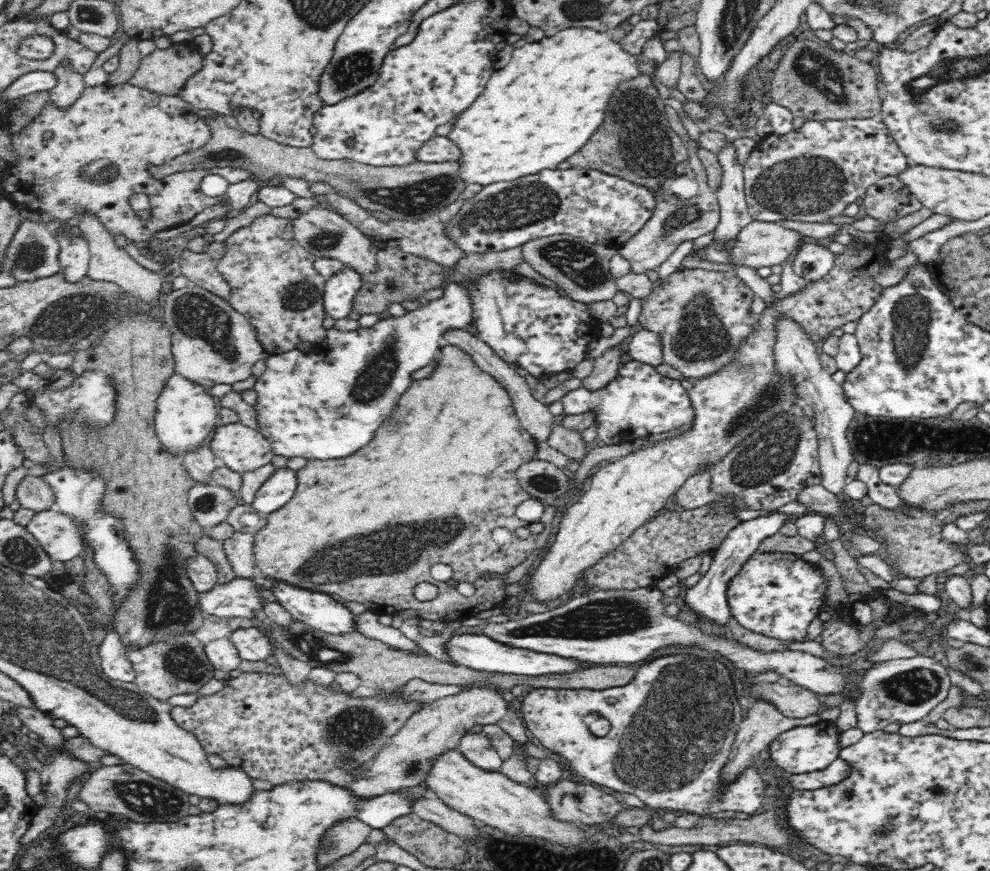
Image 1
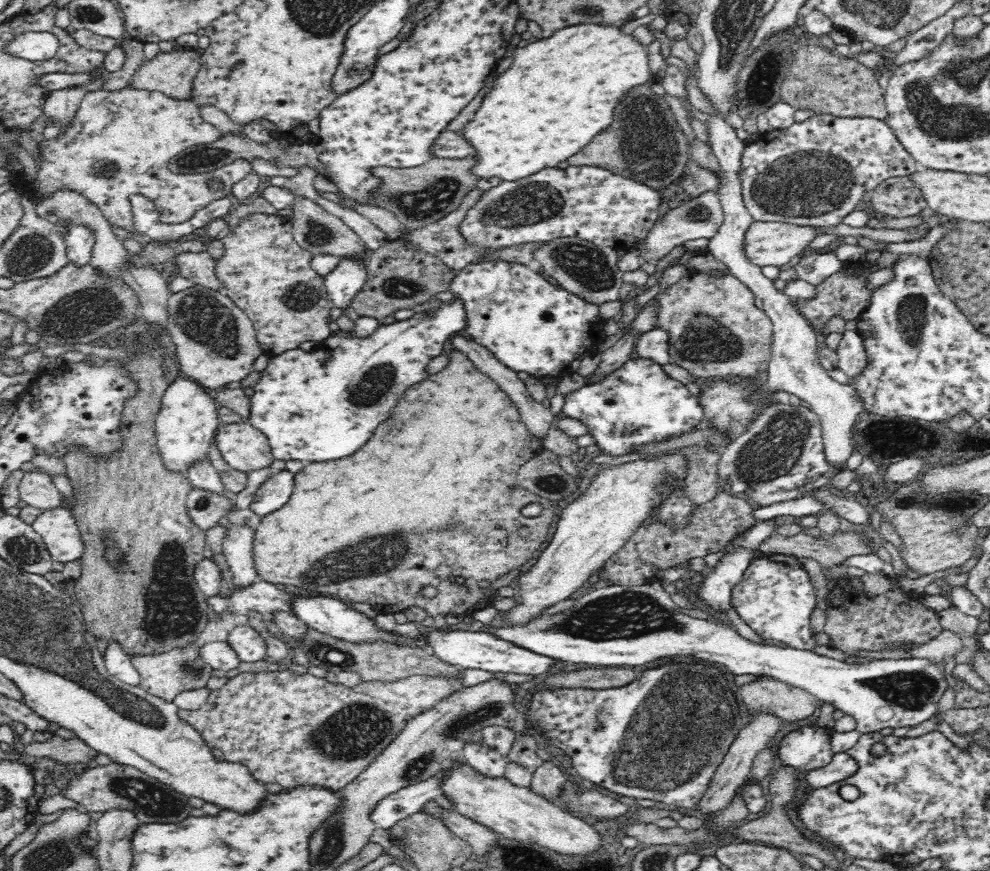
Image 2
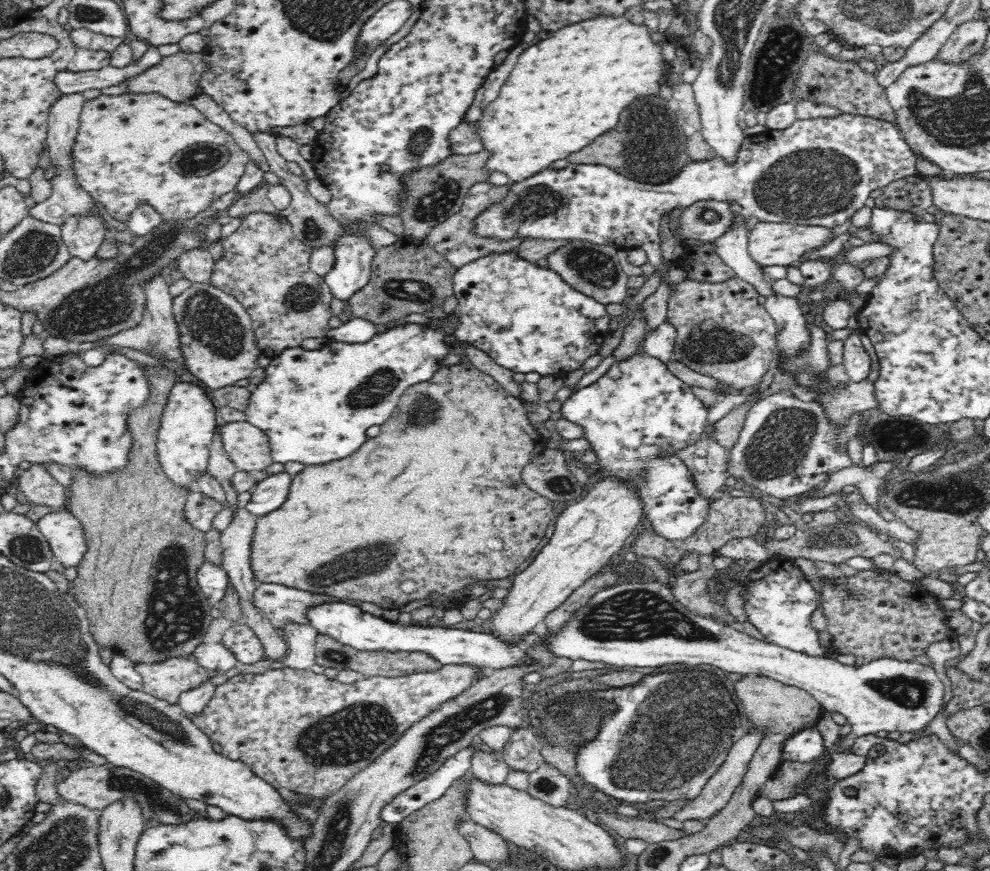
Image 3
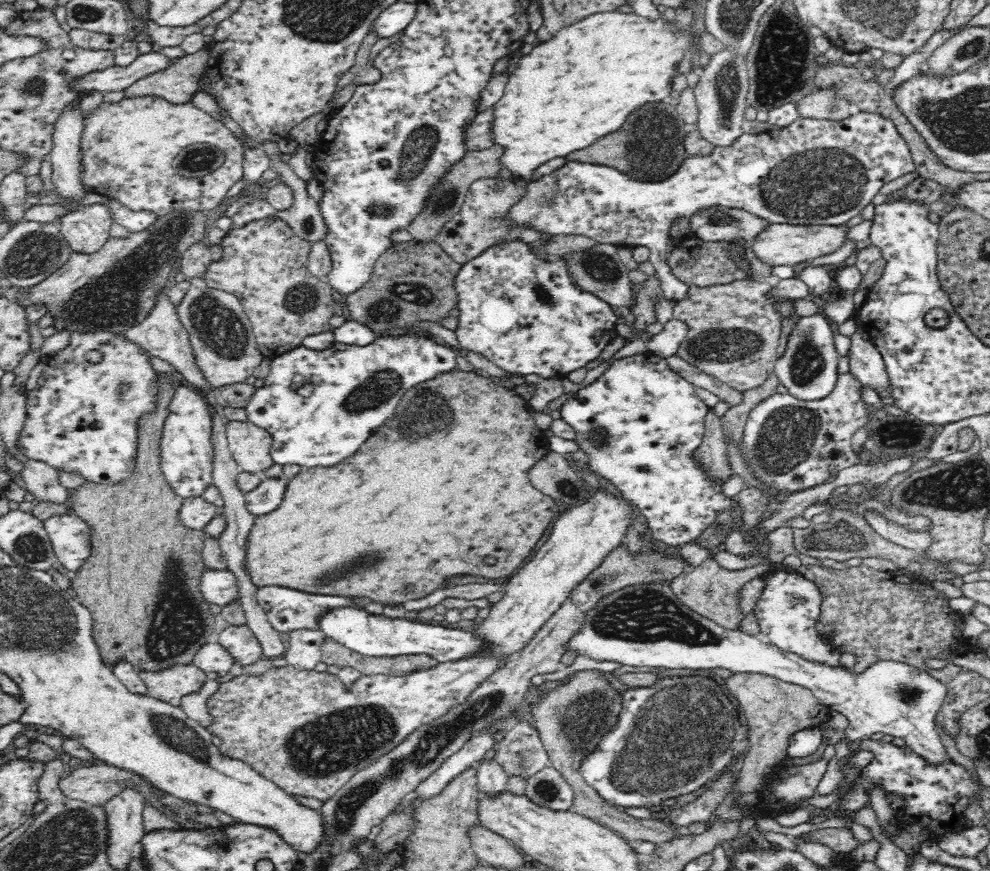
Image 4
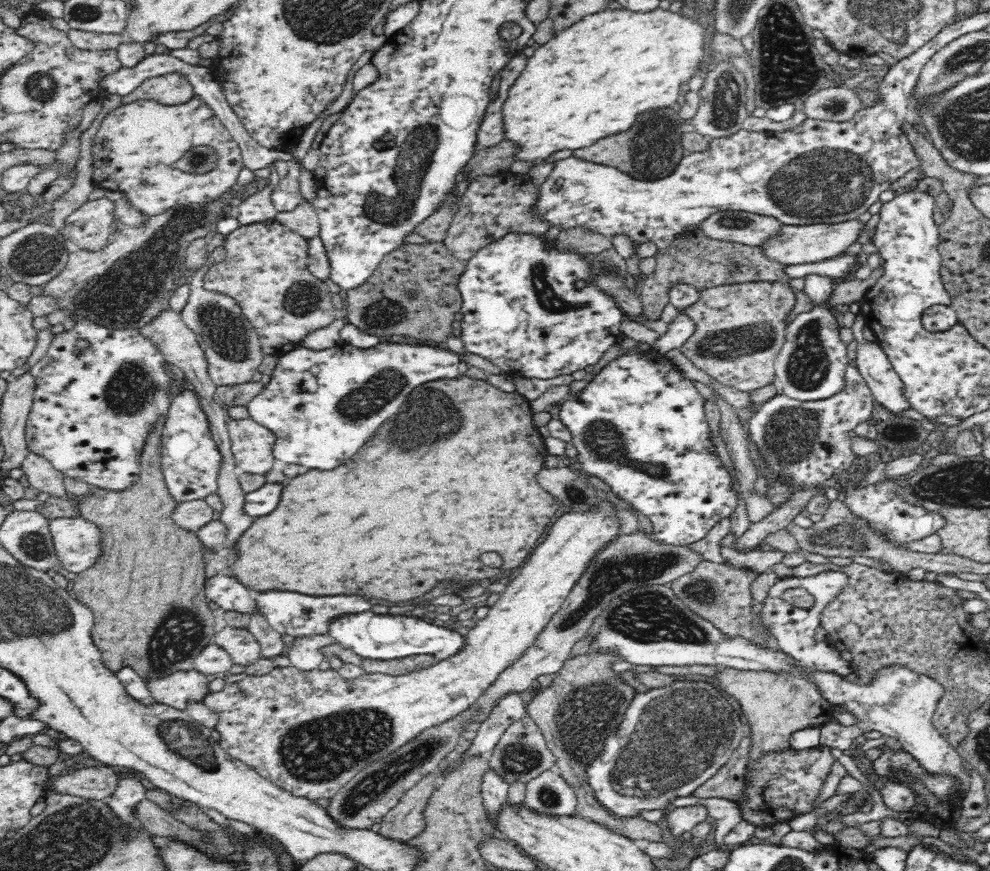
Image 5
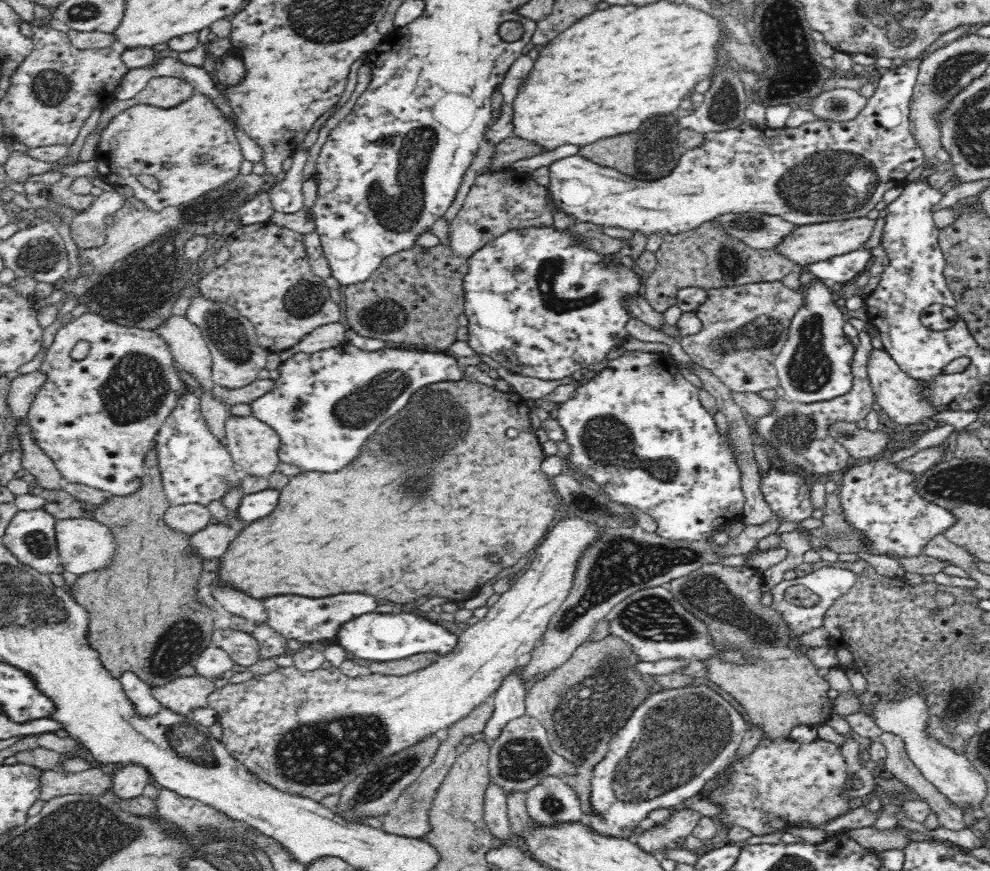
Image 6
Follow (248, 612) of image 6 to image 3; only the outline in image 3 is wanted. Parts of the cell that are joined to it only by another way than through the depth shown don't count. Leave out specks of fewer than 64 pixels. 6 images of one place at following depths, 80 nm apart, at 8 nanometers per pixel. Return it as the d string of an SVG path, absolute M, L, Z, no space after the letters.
M204 562L200 566L197 581L200 590L213 606L221 602L228 588L232 588L230 575L224 570L224 567L222 565L216 566L209 562Z

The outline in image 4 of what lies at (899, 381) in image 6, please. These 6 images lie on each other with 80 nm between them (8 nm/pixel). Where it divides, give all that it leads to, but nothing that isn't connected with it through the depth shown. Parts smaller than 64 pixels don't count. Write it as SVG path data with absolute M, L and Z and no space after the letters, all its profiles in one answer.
M856 317L857 331L850 337L850 372L864 384L870 386L886 406L897 407L896 397L892 395L893 383L880 350L861 330Z

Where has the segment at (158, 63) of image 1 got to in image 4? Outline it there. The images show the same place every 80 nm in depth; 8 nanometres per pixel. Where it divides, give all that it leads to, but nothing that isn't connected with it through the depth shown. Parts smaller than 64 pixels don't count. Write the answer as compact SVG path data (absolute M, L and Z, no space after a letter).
M210 44L194 54L174 58L174 64L162 72L154 72L125 90L125 98L155 96L172 104L189 103L199 92L197 78L207 68Z

